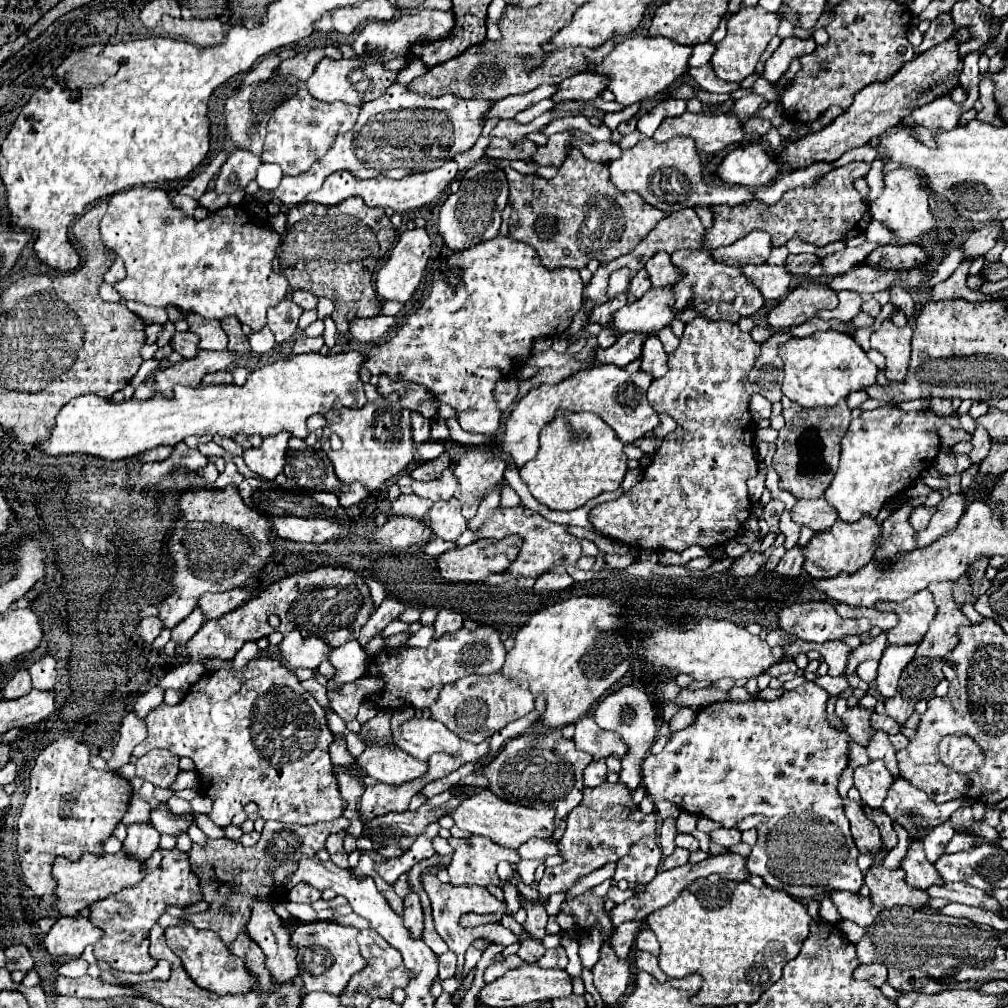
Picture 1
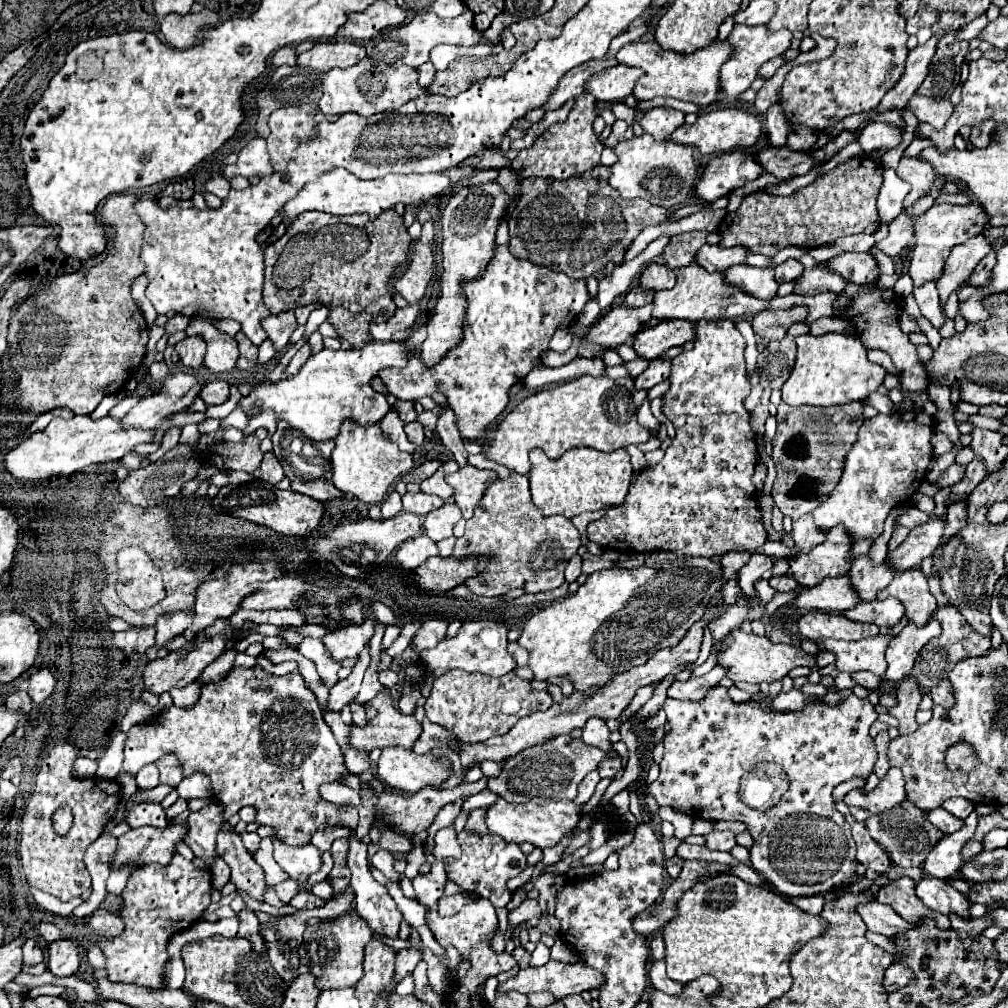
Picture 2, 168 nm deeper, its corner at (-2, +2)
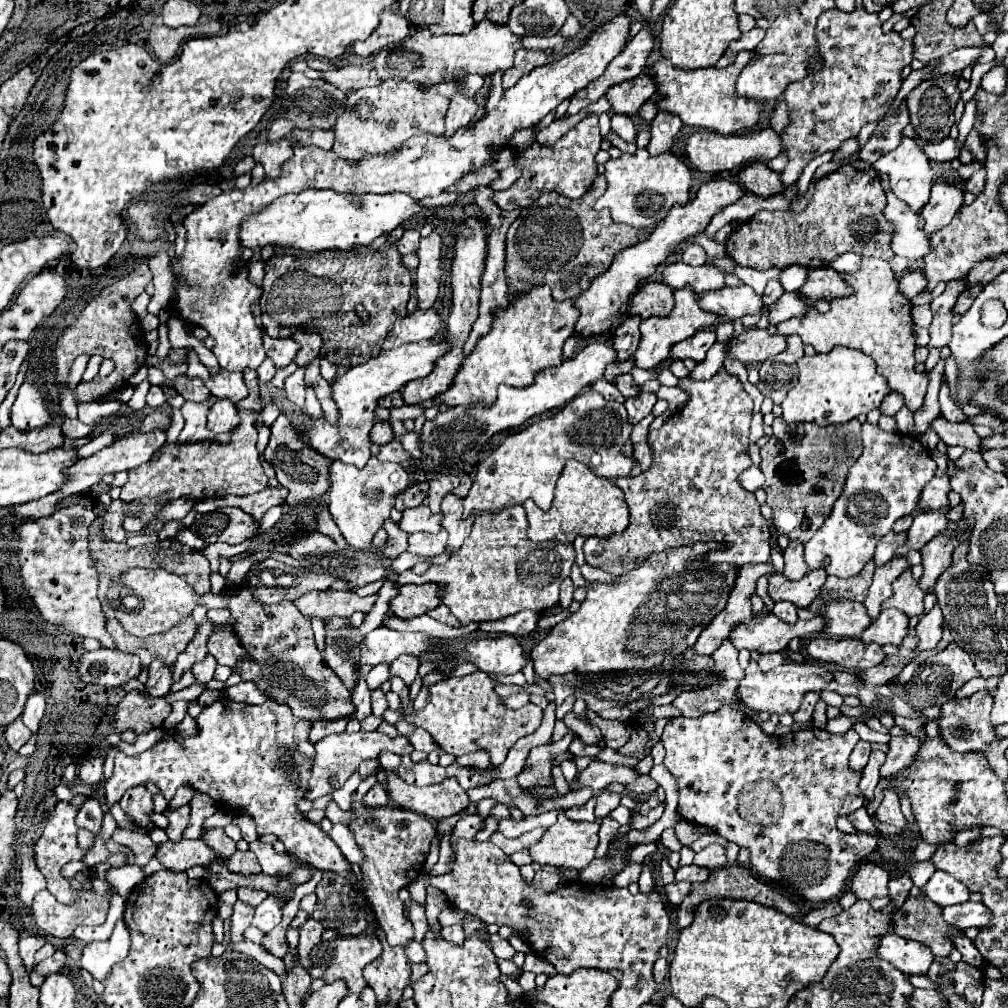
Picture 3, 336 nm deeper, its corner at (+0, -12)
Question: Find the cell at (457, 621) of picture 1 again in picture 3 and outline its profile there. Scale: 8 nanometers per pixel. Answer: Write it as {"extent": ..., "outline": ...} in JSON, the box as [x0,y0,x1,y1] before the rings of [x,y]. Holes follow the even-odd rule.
{"extent":[389,656,419,686],"outline":[[[399,656],[389,666],[389,678],[399,676],[407,686],[411,686],[417,676],[417,668],[419,668],[419,660],[415,656]]]}

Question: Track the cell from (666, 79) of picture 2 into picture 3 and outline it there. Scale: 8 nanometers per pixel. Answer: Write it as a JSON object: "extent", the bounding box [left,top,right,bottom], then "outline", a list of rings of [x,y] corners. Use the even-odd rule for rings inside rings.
{"extent":[651,52,765,134],"outline":[[[739,52],[735,58],[735,64],[727,68],[699,68],[699,70],[681,70],[675,68],[669,60],[661,60],[655,66],[651,66],[651,72],[659,84],[659,92],[665,94],[665,98],[659,102],[661,110],[667,110],[671,114],[677,114],[683,124],[695,126],[695,128],[707,128],[721,134],[735,134],[739,130],[747,130],[759,124],[765,102],[739,96],[735,90],[735,80],[739,78],[739,72],[749,64],[751,58],[757,58],[755,52]]]}

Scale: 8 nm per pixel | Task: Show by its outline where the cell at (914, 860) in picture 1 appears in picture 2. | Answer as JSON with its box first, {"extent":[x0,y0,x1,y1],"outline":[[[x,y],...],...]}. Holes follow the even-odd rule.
{"extent":[915,874,969,918],"outline":[[[925,874],[915,884],[915,890],[925,906],[939,910],[943,914],[955,912],[963,918],[969,918],[969,900],[961,892],[957,892],[953,886],[949,886],[945,880]]]}

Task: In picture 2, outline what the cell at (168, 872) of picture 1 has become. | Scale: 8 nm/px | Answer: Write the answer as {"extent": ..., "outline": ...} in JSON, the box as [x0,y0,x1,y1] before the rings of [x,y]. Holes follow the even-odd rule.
{"extent":[101,854,211,988],"outline":[[[173,854],[167,866],[149,864],[133,870],[121,892],[121,900],[119,916],[125,922],[123,934],[117,938],[101,938],[109,980],[163,988],[163,964],[167,960],[165,946],[175,932],[191,928],[211,904],[211,874],[195,868],[181,854]]]}

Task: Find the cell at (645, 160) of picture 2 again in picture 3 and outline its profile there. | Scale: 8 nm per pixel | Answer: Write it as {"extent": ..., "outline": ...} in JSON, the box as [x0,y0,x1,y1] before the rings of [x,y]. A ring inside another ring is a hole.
{"extent":[595,150,691,228],"outline":[[[637,150],[633,154],[623,154],[617,160],[609,160],[603,172],[607,180],[605,194],[595,202],[597,210],[609,208],[611,216],[619,224],[633,228],[653,228],[659,224],[673,204],[687,204],[691,188],[691,170],[673,152],[663,152],[651,156],[647,150]]]}

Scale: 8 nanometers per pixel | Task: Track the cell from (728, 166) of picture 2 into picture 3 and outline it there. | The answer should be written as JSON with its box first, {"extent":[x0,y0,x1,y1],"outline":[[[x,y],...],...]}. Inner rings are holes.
{"extent":[573,176,745,338],"outline":[[[719,176],[719,178],[705,182],[699,188],[697,196],[693,200],[689,200],[685,206],[675,204],[675,208],[671,208],[671,212],[667,214],[667,220],[661,220],[645,240],[627,248],[627,252],[621,252],[619,256],[615,256],[611,268],[607,268],[607,272],[603,272],[603,276],[597,276],[595,280],[591,280],[591,286],[585,292],[581,292],[579,298],[575,298],[573,304],[579,310],[579,320],[577,320],[573,332],[581,338],[601,336],[605,332],[611,332],[613,326],[627,316],[629,298],[637,290],[637,286],[643,280],[647,280],[649,276],[653,276],[657,272],[657,266],[665,264],[665,258],[669,254],[673,254],[675,248],[683,240],[705,232],[713,214],[717,214],[719,210],[723,210],[727,204],[735,202],[743,194],[745,194],[743,188],[735,180]]]}

